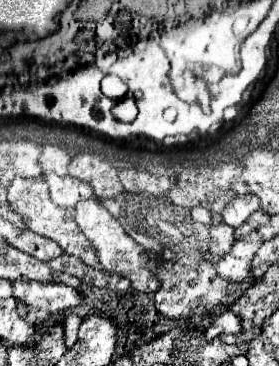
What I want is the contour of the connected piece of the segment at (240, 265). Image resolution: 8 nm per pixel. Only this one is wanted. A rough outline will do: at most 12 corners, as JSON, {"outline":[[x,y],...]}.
{"outline":[[253,231],[217,257],[217,273],[245,281],[263,237]]}

